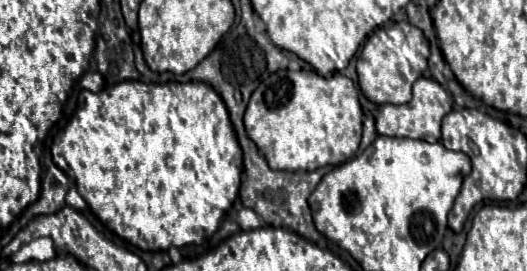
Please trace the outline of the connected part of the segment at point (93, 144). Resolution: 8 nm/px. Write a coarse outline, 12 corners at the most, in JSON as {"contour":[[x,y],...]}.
{"contour":[[204,82],[82,90],[52,142],[140,248],[210,240],[242,148]]}

